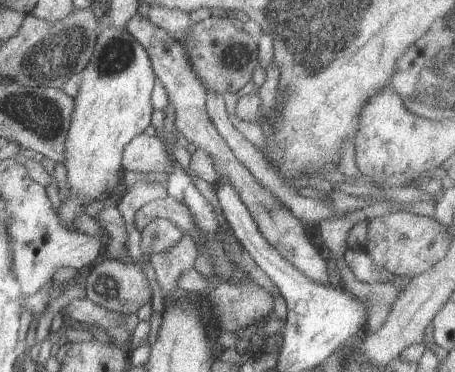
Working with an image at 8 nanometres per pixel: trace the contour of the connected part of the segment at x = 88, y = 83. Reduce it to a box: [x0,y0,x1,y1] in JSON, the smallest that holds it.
[57,27,156,230]

